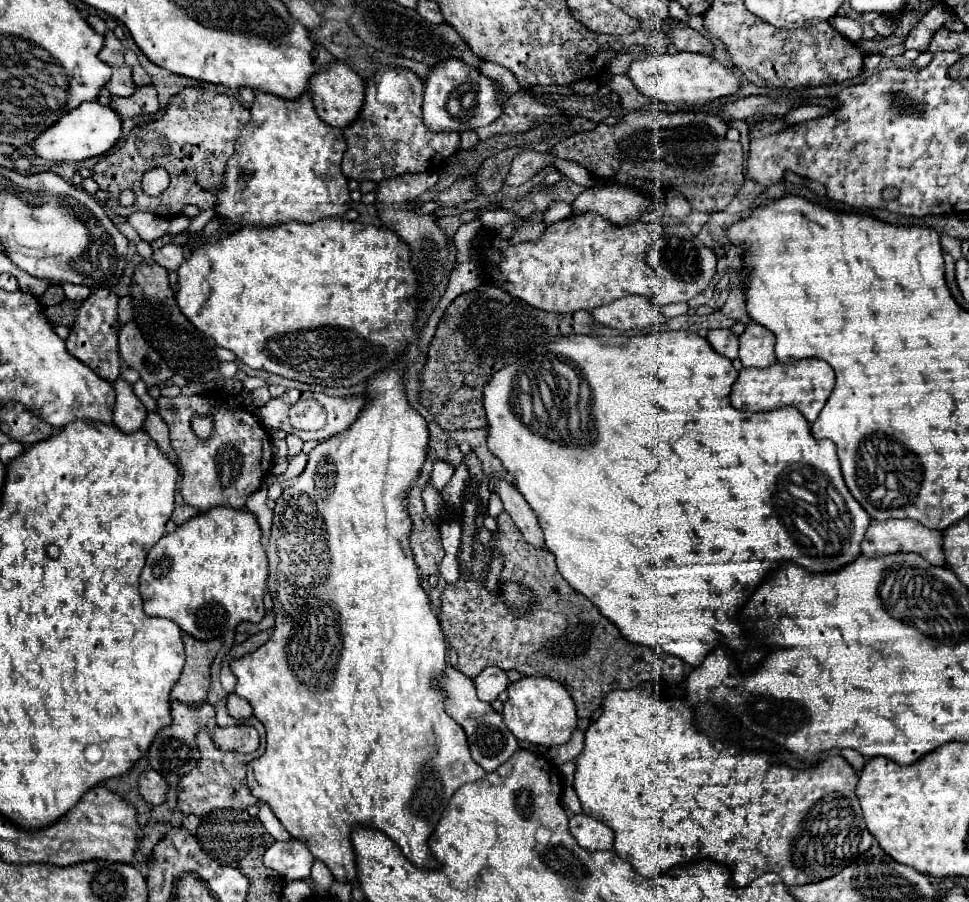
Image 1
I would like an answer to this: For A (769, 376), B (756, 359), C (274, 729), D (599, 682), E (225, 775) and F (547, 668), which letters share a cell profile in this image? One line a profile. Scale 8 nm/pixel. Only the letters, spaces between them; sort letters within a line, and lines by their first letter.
A
B
C
D F
E

